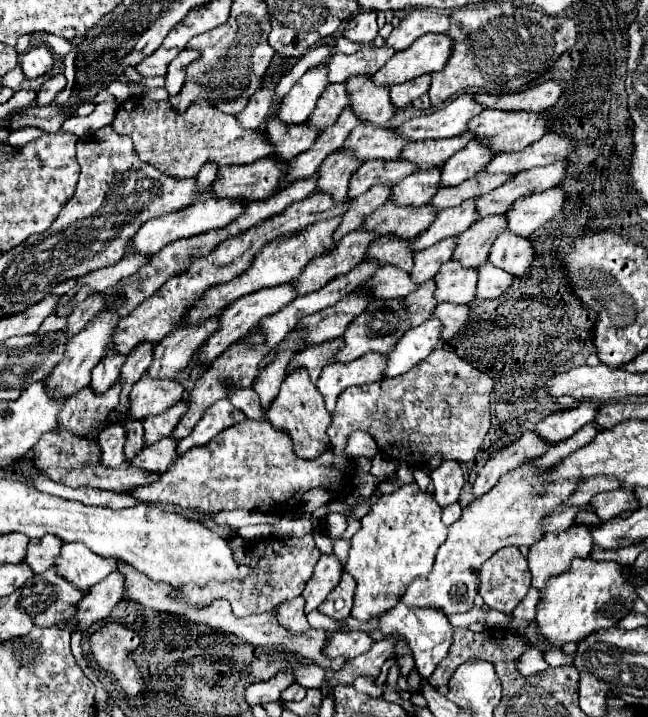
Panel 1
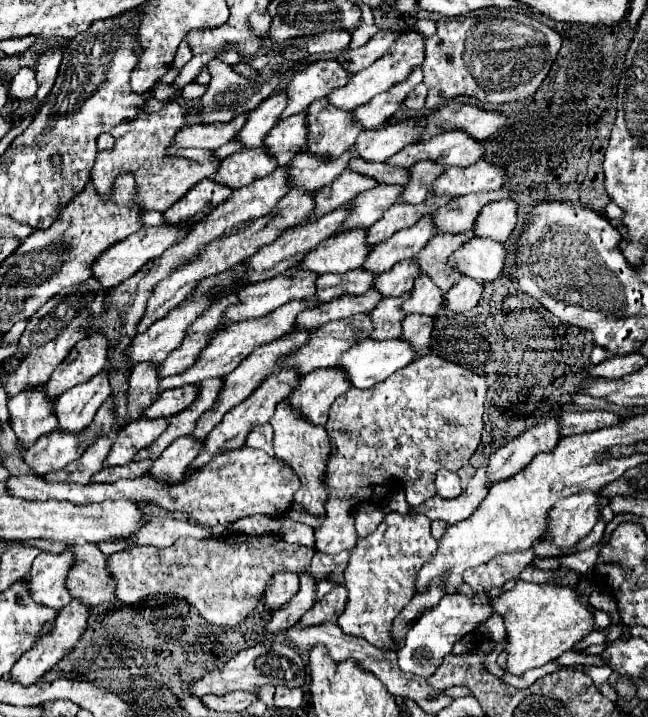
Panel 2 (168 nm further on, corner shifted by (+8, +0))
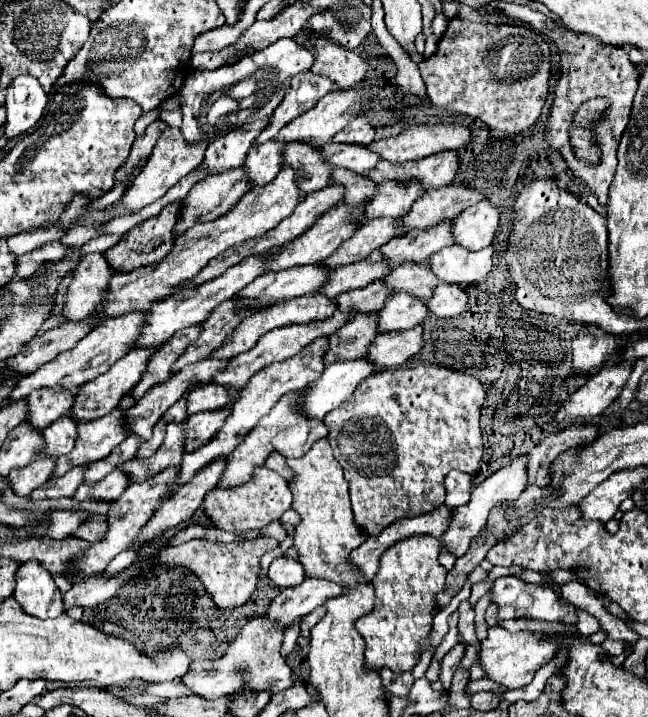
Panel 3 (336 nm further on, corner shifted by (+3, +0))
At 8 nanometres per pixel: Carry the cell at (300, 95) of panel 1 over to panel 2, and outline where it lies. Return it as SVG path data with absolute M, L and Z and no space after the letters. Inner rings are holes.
M280 90L278 94L272 94L272 98L266 98L256 110L248 114L246 126L236 136L244 142L244 148L256 148L260 146L260 142L264 142L264 134L268 134L268 130L272 130L272 126L278 124L286 104L288 100L284 98L284 90Z

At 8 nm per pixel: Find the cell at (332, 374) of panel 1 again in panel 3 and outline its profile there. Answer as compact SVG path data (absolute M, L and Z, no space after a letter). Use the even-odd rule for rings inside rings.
M305 390L301 392L289 392L285 394L277 406L265 416L261 418L261 422L245 436L245 440L237 446L237 450L233 450L233 454L227 458L225 470L217 482L217 488L235 488L235 486L243 486L243 482L249 482L253 478L253 470L255 466L263 466L265 458L269 454L281 454L283 458L299 458L303 454L307 454L311 450L311 446L327 436L327 426L323 420L309 420L303 418L297 410L295 410L295 402L297 398L305 394Z

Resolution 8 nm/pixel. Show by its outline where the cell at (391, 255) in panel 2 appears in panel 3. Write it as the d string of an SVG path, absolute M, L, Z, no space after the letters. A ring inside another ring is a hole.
M373 250L367 258L339 266L329 272L327 282L317 290L319 294L325 294L327 298L335 298L341 292L355 290L355 288L365 288L367 284L383 278L389 274L389 266L381 258L379 250Z

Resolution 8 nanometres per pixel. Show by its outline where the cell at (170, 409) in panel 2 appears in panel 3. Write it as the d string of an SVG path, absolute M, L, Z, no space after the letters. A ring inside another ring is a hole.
M207 384L189 394L187 400L187 414L195 412L209 412L209 410L221 410L229 406L229 394L223 386L217 384Z

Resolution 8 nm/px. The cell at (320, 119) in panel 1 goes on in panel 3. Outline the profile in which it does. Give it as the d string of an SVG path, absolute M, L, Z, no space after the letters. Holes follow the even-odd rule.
M265 142L263 146L251 146L245 158L245 172L249 174L249 182L251 188L259 188L269 184L277 174L279 174L279 166L281 166L281 150L285 148L285 144L281 142Z

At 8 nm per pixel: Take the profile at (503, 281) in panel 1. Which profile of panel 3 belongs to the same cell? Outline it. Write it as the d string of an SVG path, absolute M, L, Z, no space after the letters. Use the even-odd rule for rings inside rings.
M439 282L427 300L427 310L437 318L453 318L467 310L467 292L459 286Z

